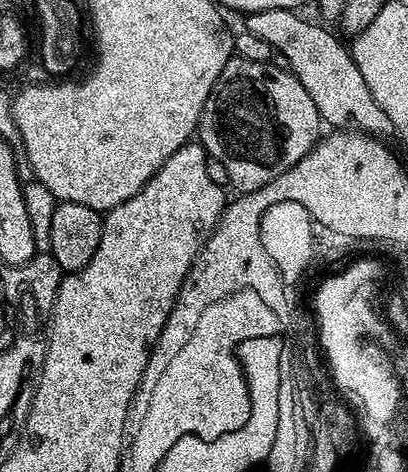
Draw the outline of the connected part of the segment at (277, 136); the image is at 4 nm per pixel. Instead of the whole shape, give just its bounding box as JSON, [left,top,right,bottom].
[196,54,323,194]

